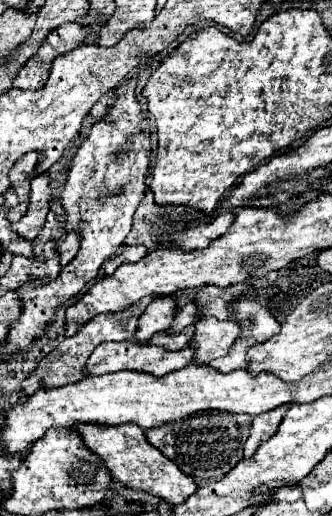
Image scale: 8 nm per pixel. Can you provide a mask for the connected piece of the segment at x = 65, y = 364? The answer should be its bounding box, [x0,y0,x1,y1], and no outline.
[24,313,134,395]

